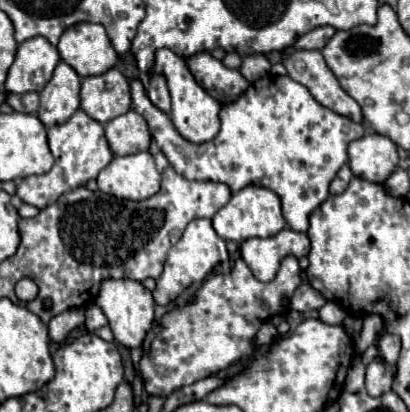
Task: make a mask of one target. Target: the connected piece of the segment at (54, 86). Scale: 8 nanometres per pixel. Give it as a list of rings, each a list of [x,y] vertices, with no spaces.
[[[59,62],[53,72],[53,78],[39,94],[41,96],[41,104],[37,110],[39,120],[47,128],[53,124],[67,122],[79,108],[79,88],[81,78],[77,76],[77,72],[69,64]]]

